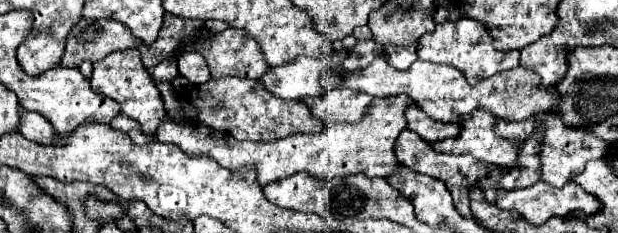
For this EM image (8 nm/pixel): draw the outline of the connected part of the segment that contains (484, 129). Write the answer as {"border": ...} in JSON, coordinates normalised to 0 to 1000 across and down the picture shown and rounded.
{"border":[[[765,476],[765,494],[746,502],[746,571],[733,597],[720,597],[710,614],[694,614],[704,648],[736,657],[736,665],[765,665],[785,700],[801,700],[811,717],[837,708],[837,631],[830,605],[814,597],[798,571],[804,502],[791,476]]]}

